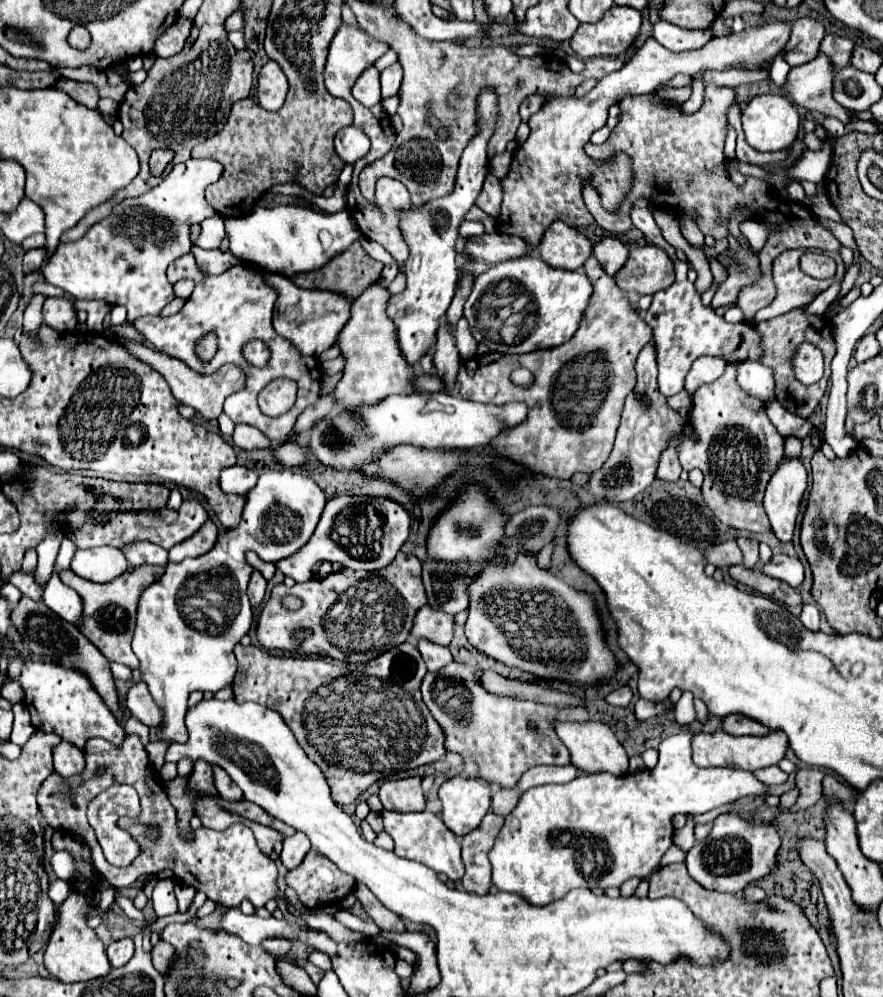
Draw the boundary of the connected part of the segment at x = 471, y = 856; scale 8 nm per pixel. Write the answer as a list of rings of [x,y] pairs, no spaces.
[[[486,814],[476,830],[462,838],[462,860],[466,866],[466,874],[462,878],[462,886],[466,892],[488,894],[490,882],[490,860],[488,852],[494,846],[498,832],[504,826],[504,818],[496,814]]]

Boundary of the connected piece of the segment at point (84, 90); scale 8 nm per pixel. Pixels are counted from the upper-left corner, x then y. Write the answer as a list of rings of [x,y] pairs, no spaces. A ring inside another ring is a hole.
[[[62,76],[56,82],[58,84],[54,84],[52,88],[58,88],[58,90],[70,94],[76,102],[80,102],[80,104],[84,104],[88,108],[96,108],[96,102],[98,102],[100,96],[98,96],[98,92],[96,92],[96,88],[92,84],[88,84],[88,82],[76,82],[76,80],[66,80]]]

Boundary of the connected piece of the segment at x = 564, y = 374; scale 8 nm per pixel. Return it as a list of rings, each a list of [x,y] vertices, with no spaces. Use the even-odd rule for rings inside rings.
[[[592,256],[586,260],[584,272],[594,290],[580,326],[568,342],[522,356],[474,356],[462,362],[458,374],[458,394],[466,400],[496,406],[526,402],[526,420],[502,430],[500,436],[490,440],[490,446],[504,458],[558,480],[568,480],[576,472],[592,474],[604,464],[614,444],[624,398],[634,388],[636,356],[652,340],[650,326],[632,310],[628,296]],[[520,366],[534,374],[530,386],[516,386],[510,380],[512,370]]]

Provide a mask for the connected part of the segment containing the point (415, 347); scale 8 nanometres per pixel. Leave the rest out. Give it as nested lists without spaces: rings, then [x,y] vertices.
[[[486,86],[480,90],[476,98],[476,116],[478,116],[476,134],[470,138],[470,142],[466,144],[462,152],[454,192],[450,196],[432,200],[422,208],[412,208],[410,212],[402,212],[400,228],[410,248],[410,258],[406,260],[408,286],[402,294],[390,296],[386,304],[386,314],[396,324],[398,346],[410,366],[416,366],[420,358],[426,356],[434,348],[440,320],[444,318],[450,306],[450,300],[454,298],[454,290],[458,282],[458,264],[454,262],[458,226],[462,224],[462,216],[470,210],[470,206],[474,206],[474,200],[488,174],[488,154],[486,154],[488,140],[492,138],[492,132],[500,116],[498,96],[494,88]]]

